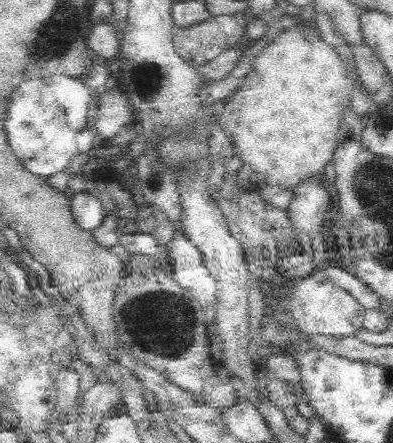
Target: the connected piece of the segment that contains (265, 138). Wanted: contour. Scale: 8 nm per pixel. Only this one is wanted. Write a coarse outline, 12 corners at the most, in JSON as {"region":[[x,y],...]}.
{"region":[[297,18],[217,121],[257,186],[323,174],[353,95]]}

